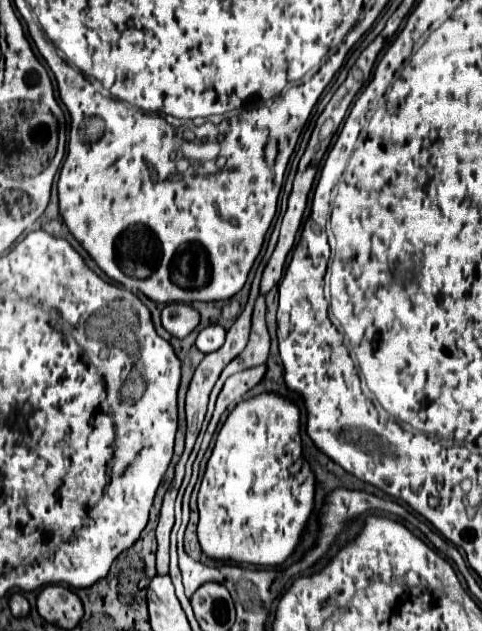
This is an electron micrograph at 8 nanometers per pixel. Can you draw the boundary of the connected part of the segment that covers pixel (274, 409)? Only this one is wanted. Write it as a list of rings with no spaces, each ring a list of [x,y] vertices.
[[[261,393],[239,403],[221,427],[213,455],[201,481],[197,504],[197,535],[201,549],[211,559],[251,563],[263,567],[281,565],[297,547],[303,527],[313,509],[315,479],[307,471],[301,455],[299,409],[277,393]]]

